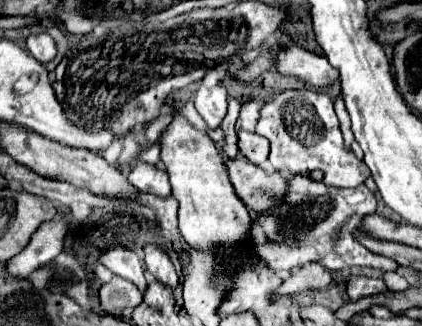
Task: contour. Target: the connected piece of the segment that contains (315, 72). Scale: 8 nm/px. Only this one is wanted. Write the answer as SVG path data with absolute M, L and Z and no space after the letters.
M290 45L278 55L276 71L282 75L296 75L314 87L324 87L338 79L338 69L332 67L322 55L298 45Z

